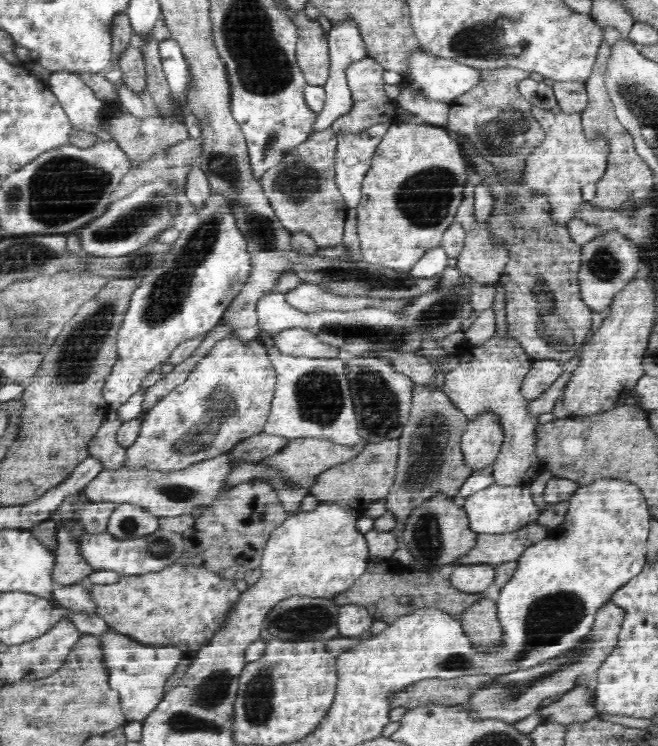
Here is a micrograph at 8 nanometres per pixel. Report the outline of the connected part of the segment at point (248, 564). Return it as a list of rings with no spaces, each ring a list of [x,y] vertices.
[[[252,480],[234,485],[233,487],[228,488],[226,492],[220,493],[220,496],[213,502],[212,506],[208,505],[202,511],[201,516],[195,521],[195,524],[190,528],[187,528],[181,534],[183,537],[183,553],[180,555],[180,558],[178,558],[178,561],[182,564],[200,564],[200,567],[208,568],[210,571],[216,571],[218,575],[226,577],[226,579],[242,579],[244,578],[244,572],[246,572],[246,570],[258,568],[261,565],[261,558],[263,557],[263,550],[267,540],[270,538],[272,532],[282,525],[288,517],[289,515],[282,506],[277,492],[268,484],[268,482]]]

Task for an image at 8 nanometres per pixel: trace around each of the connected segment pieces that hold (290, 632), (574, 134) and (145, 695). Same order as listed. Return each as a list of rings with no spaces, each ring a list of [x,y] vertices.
[[[286,597],[270,610],[265,618],[264,626],[272,635],[288,641],[312,639],[327,641],[337,637],[339,605],[328,597]]]
[[[532,106],[532,115],[544,129],[545,137],[542,144],[526,157],[521,184],[548,203],[553,222],[567,225],[575,218],[576,208],[584,201],[581,197],[582,187],[597,183],[604,176],[611,140],[608,136],[584,135],[580,112],[552,113],[550,109]]]
[[[113,629],[102,633],[104,665],[108,668],[108,684],[119,692],[122,712],[127,722],[144,721],[164,698],[165,682],[174,674],[178,662],[187,654],[172,645],[144,645]]]

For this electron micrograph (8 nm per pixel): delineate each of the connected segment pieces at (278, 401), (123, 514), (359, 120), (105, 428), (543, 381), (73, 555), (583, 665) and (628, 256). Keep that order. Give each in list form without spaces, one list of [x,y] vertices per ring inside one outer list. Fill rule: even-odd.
[[[275,344],[267,351],[277,382],[264,433],[288,439],[331,440],[346,447],[356,447],[364,441],[358,432],[346,362],[338,357],[284,355]]]
[[[122,503],[112,511],[106,530],[120,540],[133,539],[156,532],[159,520],[144,507]]]
[[[362,57],[360,60],[353,62],[346,70],[346,78],[348,87],[352,91],[352,99],[354,99],[354,108],[348,114],[340,116],[332,124],[332,130],[335,133],[347,132],[347,134],[360,135],[367,131],[368,128],[375,124],[386,123],[388,121],[395,122],[397,108],[396,100],[390,99],[384,92],[384,84],[382,79],[384,68],[378,65],[372,57]]]
[[[112,409],[108,412],[91,444],[88,444],[88,457],[100,461],[102,469],[118,468],[126,462],[126,447],[120,446],[116,441],[118,429],[121,422],[117,417],[117,411]]]
[[[556,360],[533,361],[530,372],[522,382],[521,393],[526,400],[534,400],[552,387],[552,384],[567,371],[567,367]]]
[[[62,521],[56,534],[57,546],[54,550],[56,560],[52,568],[52,580],[57,586],[70,586],[87,578],[94,571],[79,551],[80,532],[86,532],[78,521]]]
[[[612,600],[606,601],[596,614],[590,634],[586,636],[580,646],[564,656],[547,660],[534,668],[526,668],[522,671],[494,677],[492,684],[480,688],[463,703],[468,709],[469,716],[472,716],[473,719],[480,717],[480,720],[495,718],[495,720],[508,721],[509,724],[528,718],[546,702],[569,692],[575,686],[578,676],[597,672],[606,657],[614,650],[616,642],[618,642],[620,628],[624,624],[624,618],[626,618],[624,609],[614,604]]]
[[[604,230],[602,236],[590,240],[581,248],[581,268],[578,272],[579,287],[583,302],[596,313],[610,306],[616,294],[628,286],[638,273],[642,261],[639,247],[624,232]]]

